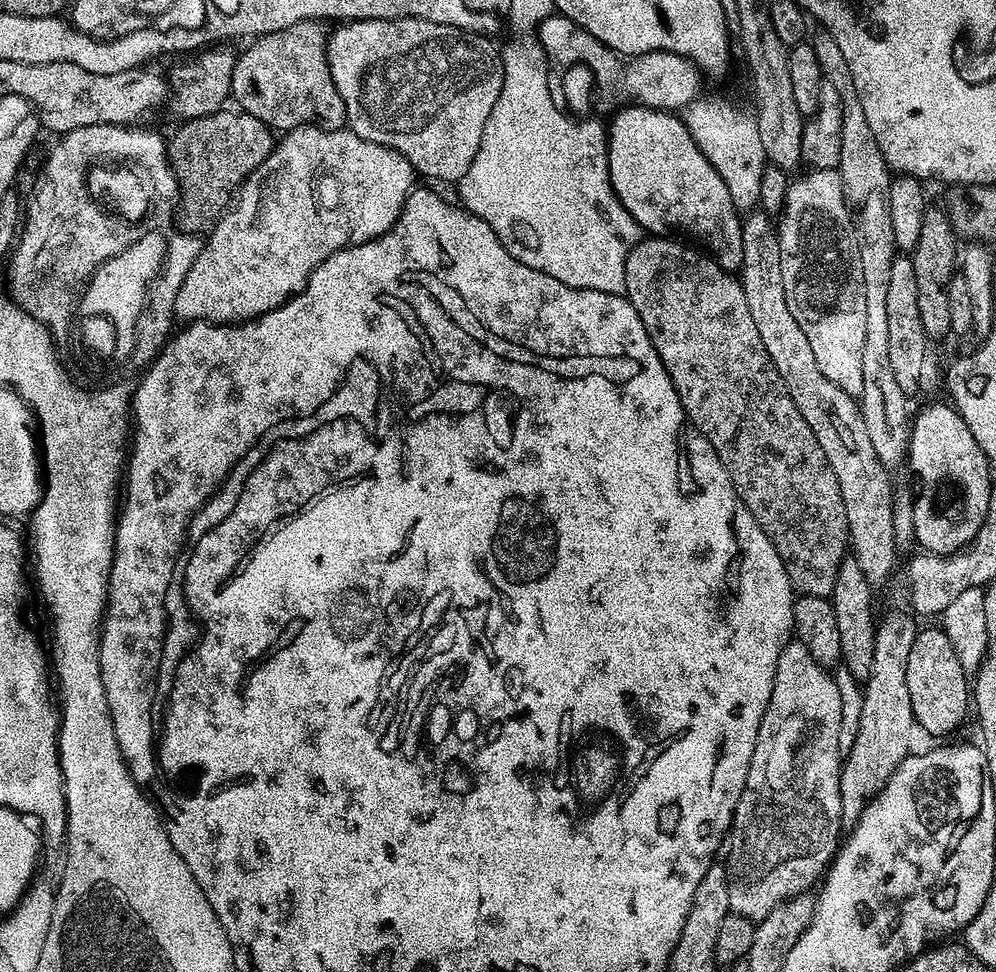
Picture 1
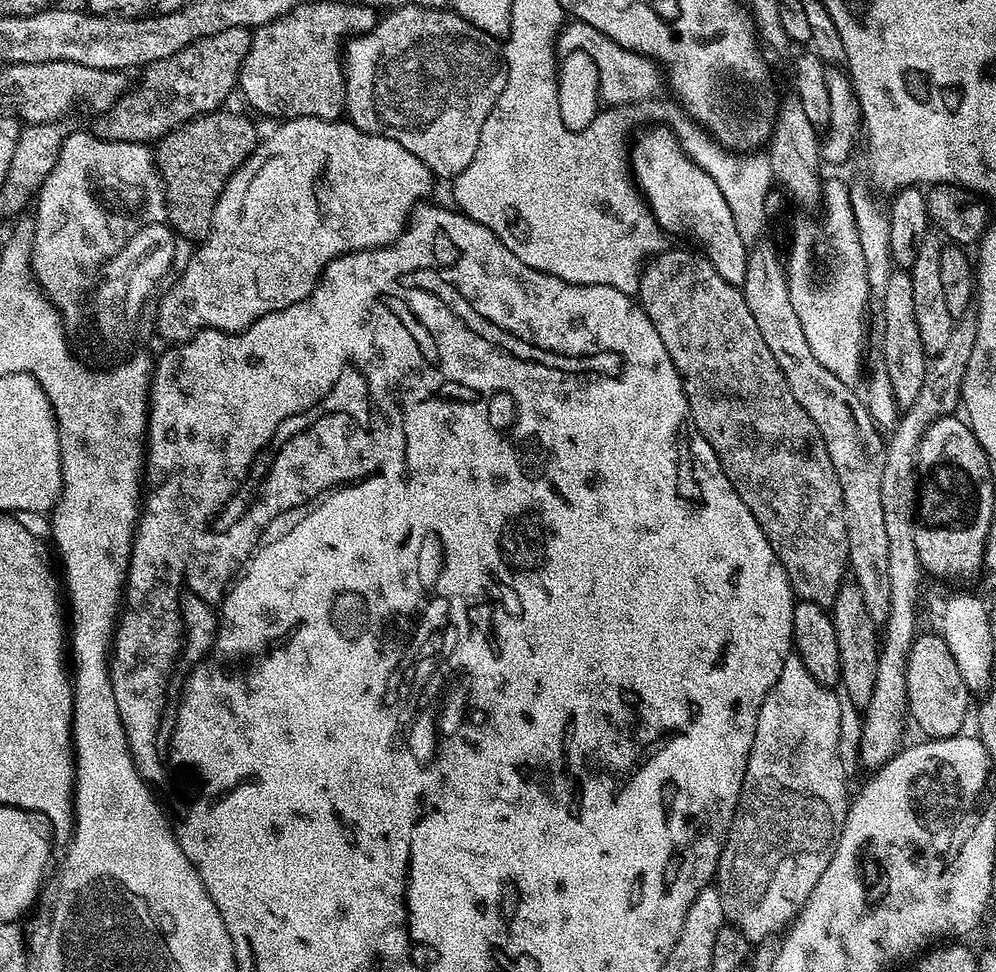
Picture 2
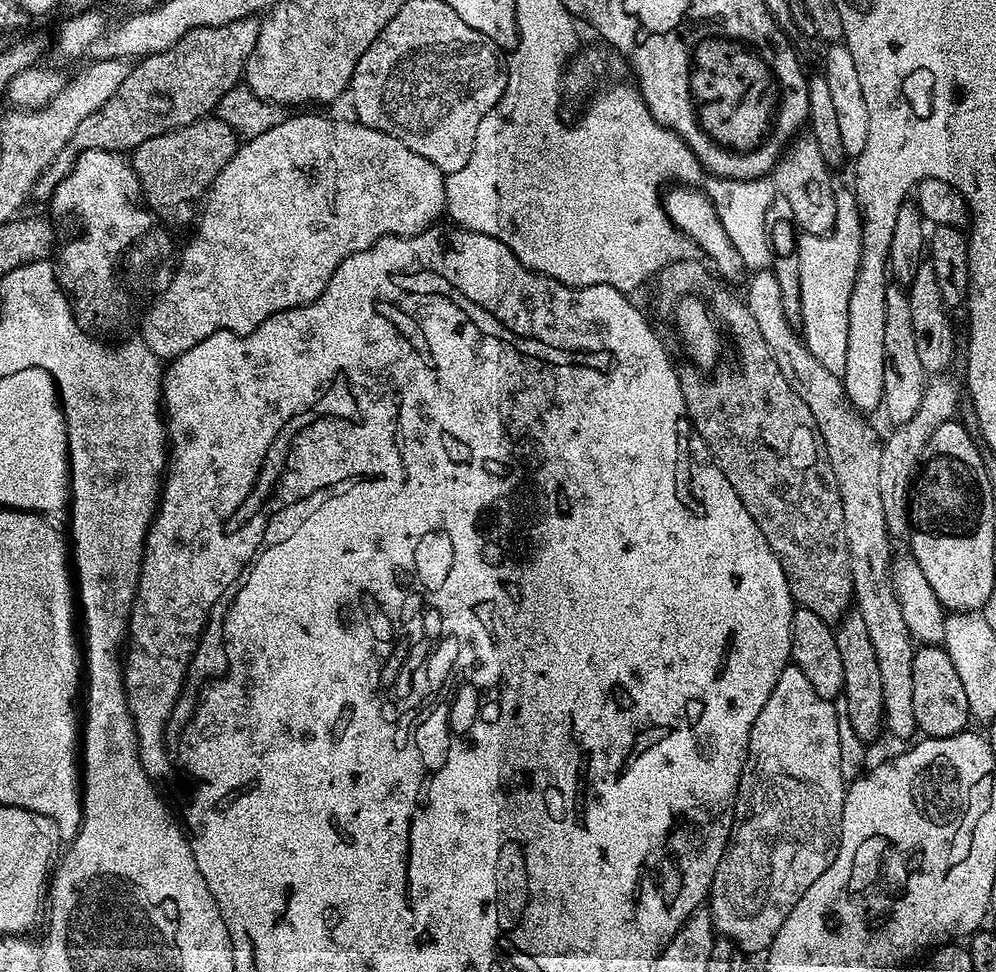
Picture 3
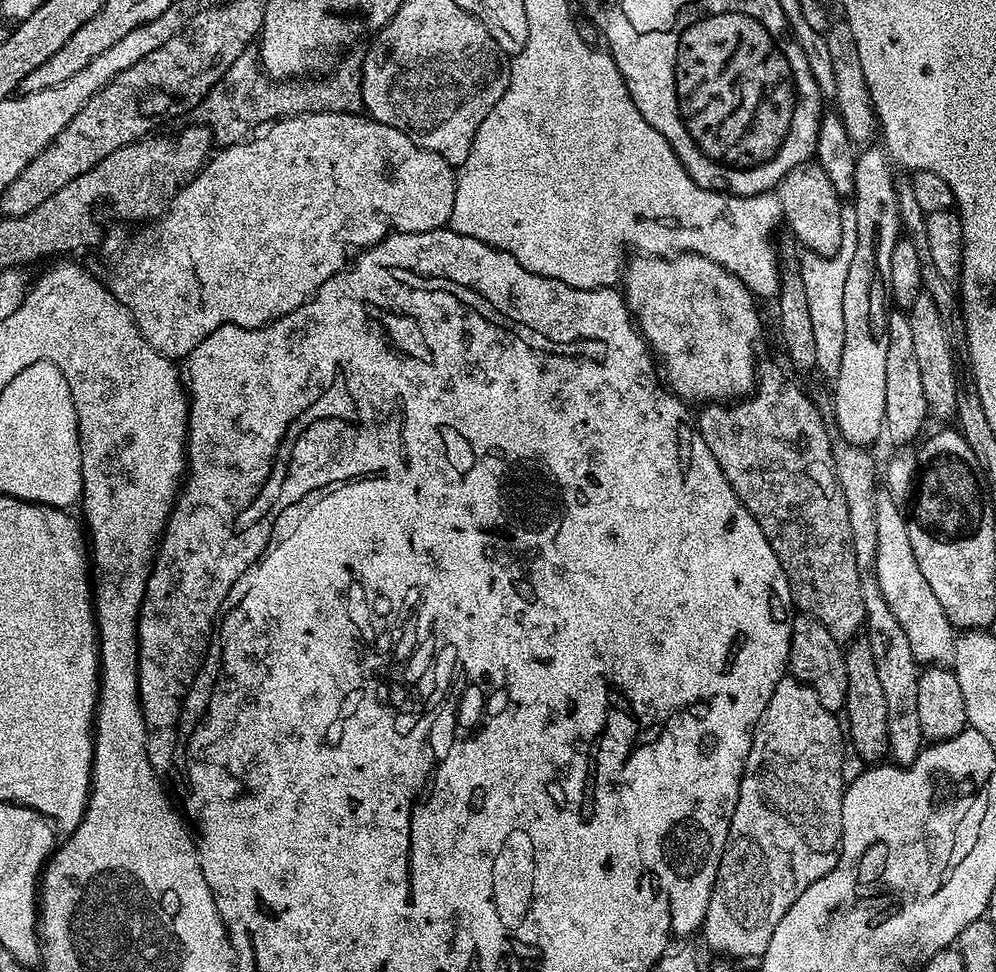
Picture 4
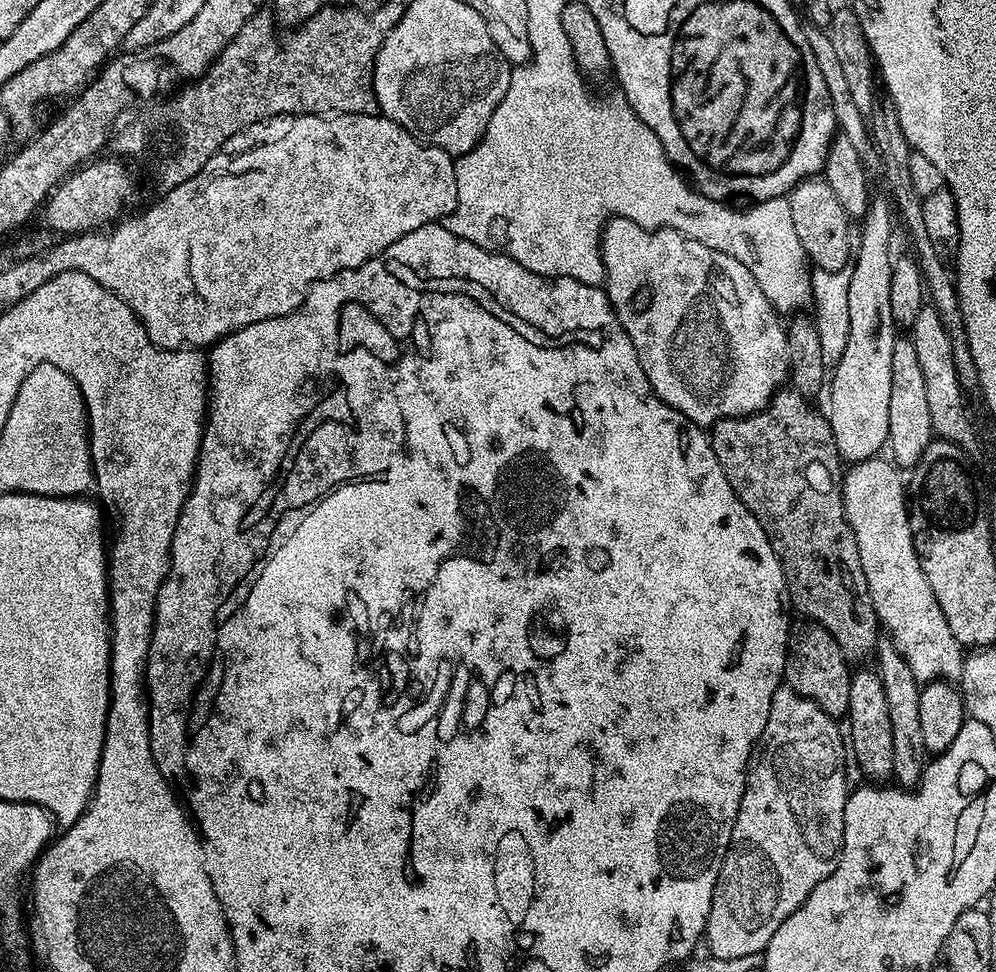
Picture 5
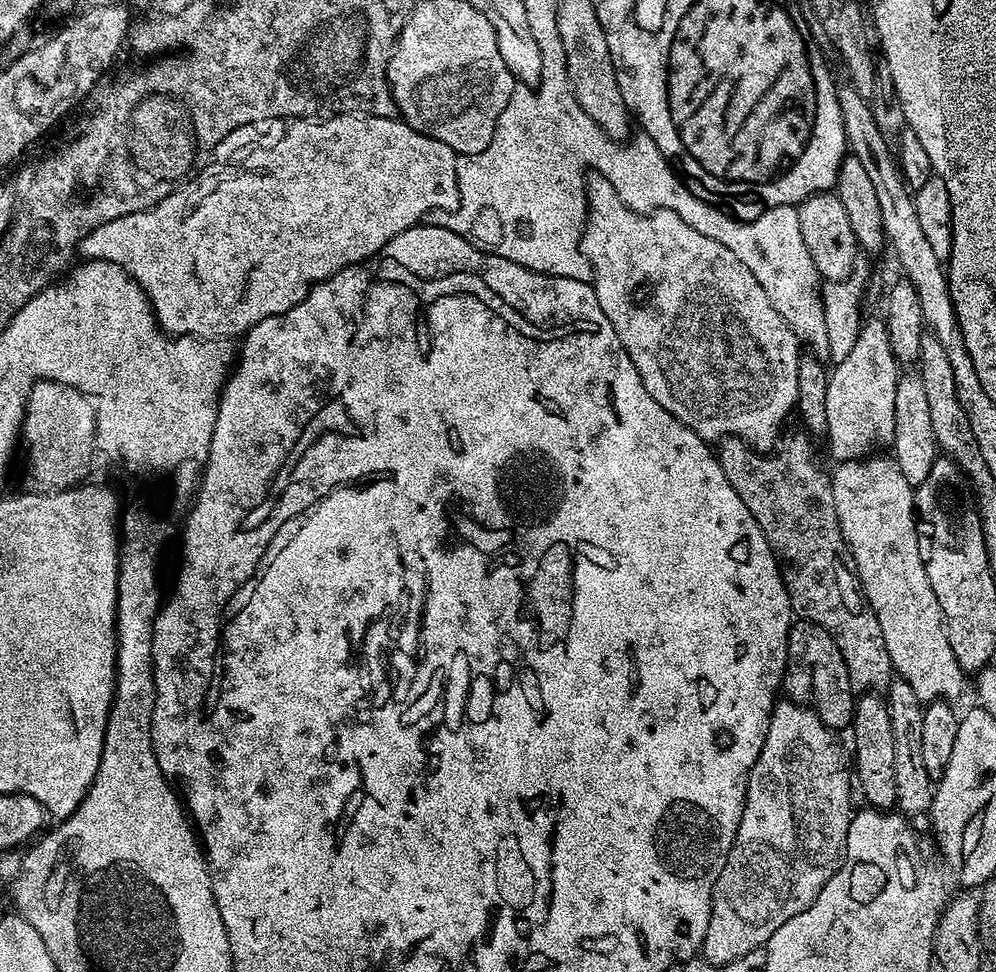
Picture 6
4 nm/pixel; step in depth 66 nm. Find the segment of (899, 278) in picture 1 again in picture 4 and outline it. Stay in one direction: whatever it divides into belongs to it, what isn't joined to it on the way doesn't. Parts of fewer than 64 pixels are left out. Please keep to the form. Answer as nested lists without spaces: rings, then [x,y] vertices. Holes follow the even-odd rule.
[[[892,310],[886,316],[886,339],[884,342],[884,426],[886,436],[896,446],[908,446],[912,439],[924,428],[924,419],[929,419],[926,390],[922,390],[922,377],[918,370],[918,357],[914,354],[914,341],[910,331],[907,311]]]

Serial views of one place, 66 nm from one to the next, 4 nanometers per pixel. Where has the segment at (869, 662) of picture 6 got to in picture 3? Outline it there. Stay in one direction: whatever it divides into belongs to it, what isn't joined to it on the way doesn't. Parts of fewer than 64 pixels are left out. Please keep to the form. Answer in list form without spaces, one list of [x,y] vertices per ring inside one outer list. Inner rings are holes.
[[[716,292],[710,299],[710,312],[725,329],[732,328],[732,344],[740,359],[740,369],[724,372],[713,380],[708,377],[711,375],[696,370],[685,371],[680,377],[680,385],[688,419],[706,442],[726,482],[734,486],[734,494],[742,498],[742,506],[746,506],[750,518],[754,518],[758,530],[762,530],[762,538],[766,538],[770,550],[774,550],[782,566],[782,574],[786,574],[793,605],[814,610],[818,618],[835,626],[854,604],[850,546],[846,546],[842,498],[838,494],[822,434],[818,434],[818,422],[814,422],[810,406],[790,390],[790,382],[786,382],[782,370],[778,370],[778,362],[774,362],[774,354],[770,354],[770,346],[766,346],[766,338],[762,338],[758,322],[754,322],[754,314],[750,314],[747,303],[728,292]]]

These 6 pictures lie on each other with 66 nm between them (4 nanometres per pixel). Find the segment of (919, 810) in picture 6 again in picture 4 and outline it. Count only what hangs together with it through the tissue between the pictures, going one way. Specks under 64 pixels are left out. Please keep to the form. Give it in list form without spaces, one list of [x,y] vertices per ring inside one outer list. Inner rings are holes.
[[[836,442],[832,446],[832,464],[836,468],[836,477],[842,486],[846,498],[846,510],[850,510],[850,534],[856,565],[862,578],[862,598],[866,602],[864,628],[866,639],[870,642],[870,651],[874,654],[874,667],[878,669],[882,690],[886,693],[886,730],[888,731],[888,751],[897,765],[914,762],[926,741],[922,734],[922,725],[918,719],[918,678],[921,665],[910,650],[906,639],[906,630],[894,618],[894,610],[886,606],[882,590],[878,590],[876,577],[876,551],[878,550],[878,522],[876,521],[876,501],[878,491],[878,464],[867,447],[847,442]]]

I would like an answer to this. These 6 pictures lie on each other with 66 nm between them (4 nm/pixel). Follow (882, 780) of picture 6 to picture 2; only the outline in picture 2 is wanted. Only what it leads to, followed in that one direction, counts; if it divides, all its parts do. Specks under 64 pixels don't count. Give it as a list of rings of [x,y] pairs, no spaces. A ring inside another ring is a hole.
[[[854,582],[841,584],[834,602],[830,605],[830,615],[834,622],[834,635],[838,637],[840,684],[850,694],[850,702],[863,710],[874,695],[874,682],[878,679],[881,633],[874,618],[870,618],[870,613],[866,611],[862,590],[858,590]]]

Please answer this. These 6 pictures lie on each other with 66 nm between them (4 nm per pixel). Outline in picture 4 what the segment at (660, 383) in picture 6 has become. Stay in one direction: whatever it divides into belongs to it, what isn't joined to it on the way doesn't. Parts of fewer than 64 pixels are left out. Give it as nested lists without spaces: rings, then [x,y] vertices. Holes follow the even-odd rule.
[[[681,250],[671,256],[636,254],[633,257],[622,272],[624,303],[628,305],[640,335],[648,341],[667,387],[681,400],[696,403],[696,406],[735,402],[749,395],[758,379],[758,360],[752,357],[752,347],[760,336],[758,300],[752,291],[721,264],[696,252]]]

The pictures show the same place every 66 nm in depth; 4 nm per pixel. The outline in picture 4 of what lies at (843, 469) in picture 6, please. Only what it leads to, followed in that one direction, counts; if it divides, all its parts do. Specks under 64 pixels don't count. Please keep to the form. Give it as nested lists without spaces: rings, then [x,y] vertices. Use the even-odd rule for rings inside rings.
[[[887,494],[876,501],[878,590],[882,590],[886,606],[894,610],[894,618],[898,618],[902,630],[906,630],[906,639],[910,642],[914,658],[924,666],[948,666],[952,662],[957,633],[946,618],[946,610],[942,610],[942,602],[938,602],[934,590],[930,590],[930,582],[926,582],[926,578],[922,578],[922,570],[918,570],[918,562],[910,546],[908,521],[905,513],[900,513],[900,508],[901,505]]]

